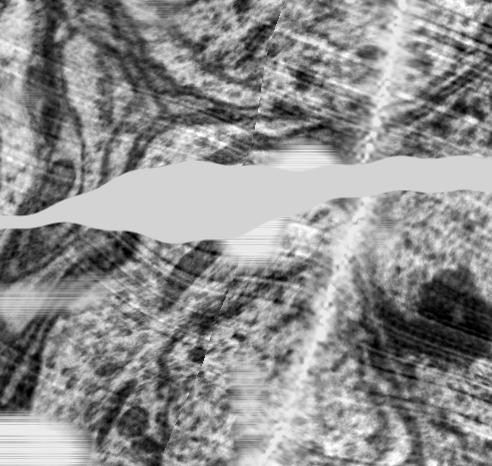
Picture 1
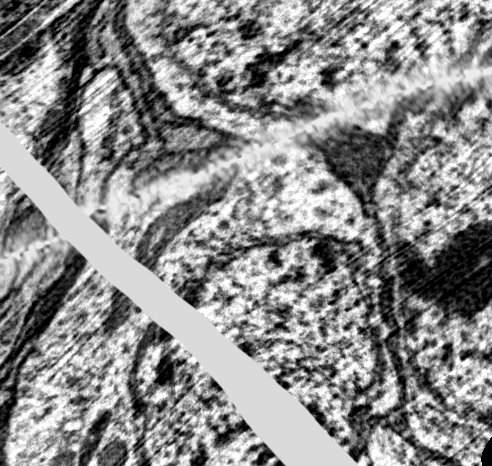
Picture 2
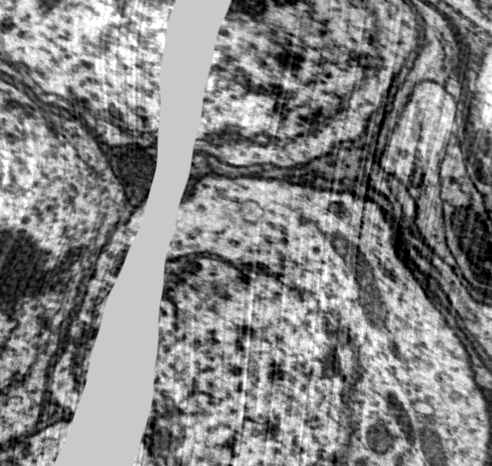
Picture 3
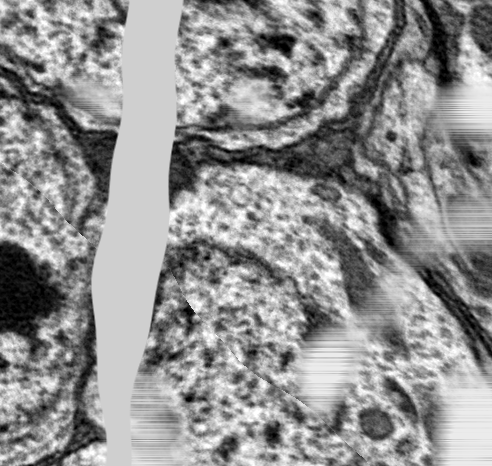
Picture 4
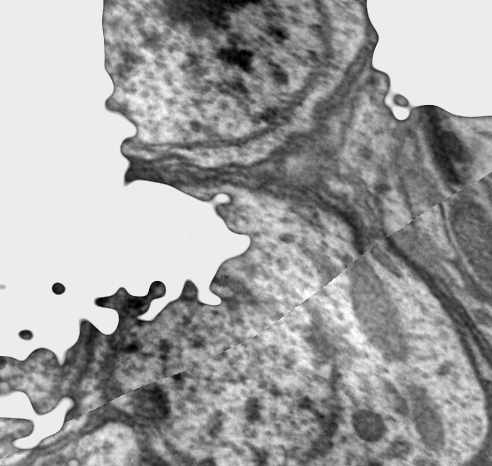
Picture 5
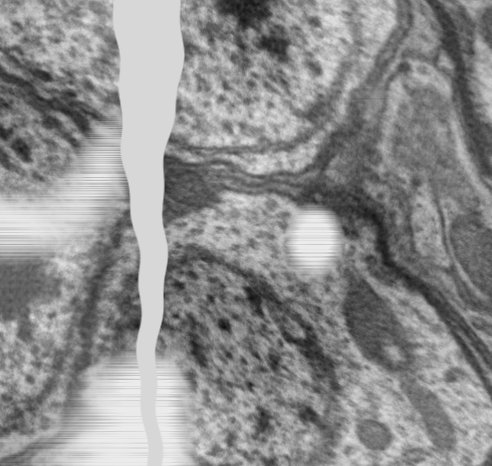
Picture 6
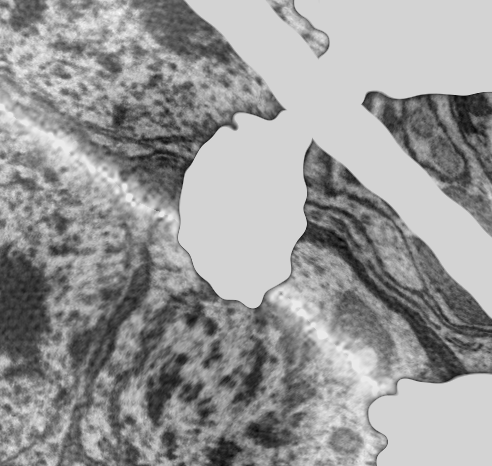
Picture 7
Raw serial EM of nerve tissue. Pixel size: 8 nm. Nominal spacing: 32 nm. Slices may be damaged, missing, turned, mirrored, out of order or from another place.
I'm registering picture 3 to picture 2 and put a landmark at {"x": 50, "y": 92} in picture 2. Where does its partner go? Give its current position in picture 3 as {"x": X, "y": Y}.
{"x": 486, "y": 106}

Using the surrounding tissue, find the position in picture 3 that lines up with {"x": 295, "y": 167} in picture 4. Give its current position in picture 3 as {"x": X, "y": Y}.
{"x": 309, "y": 185}

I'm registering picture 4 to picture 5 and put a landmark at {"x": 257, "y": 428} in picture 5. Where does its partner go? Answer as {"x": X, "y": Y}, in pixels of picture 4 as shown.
{"x": 278, "y": 451}

